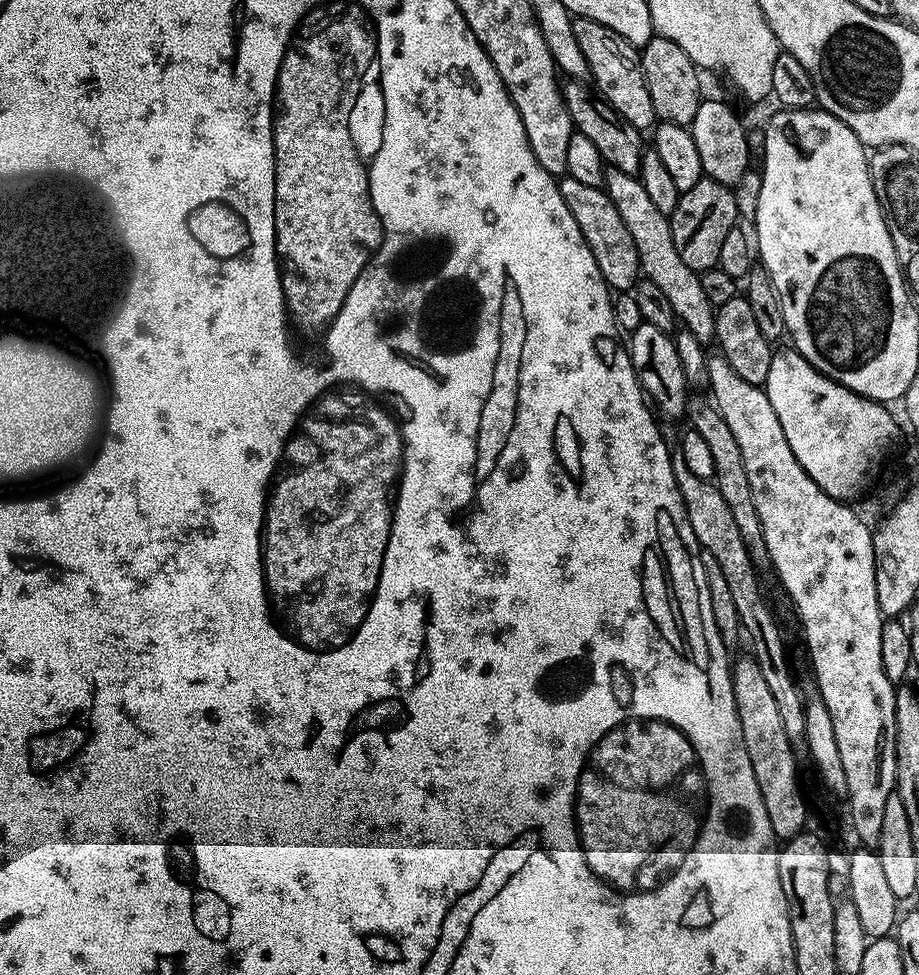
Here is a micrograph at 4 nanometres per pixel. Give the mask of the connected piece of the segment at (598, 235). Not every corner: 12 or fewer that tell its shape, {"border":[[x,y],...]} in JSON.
{"border":[[565,175],[562,202],[609,289],[635,289],[640,259],[603,187]]}

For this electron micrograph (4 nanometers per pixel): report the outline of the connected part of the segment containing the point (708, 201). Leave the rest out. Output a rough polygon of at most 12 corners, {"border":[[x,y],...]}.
{"border":[[701,178],[670,217],[674,247],[697,274],[717,267],[737,227],[735,191]]}

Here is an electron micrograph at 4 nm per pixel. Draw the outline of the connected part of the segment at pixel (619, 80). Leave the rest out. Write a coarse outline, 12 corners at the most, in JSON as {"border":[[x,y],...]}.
{"border":[[572,22],[591,83],[630,126],[657,123],[640,52],[602,22]]}

